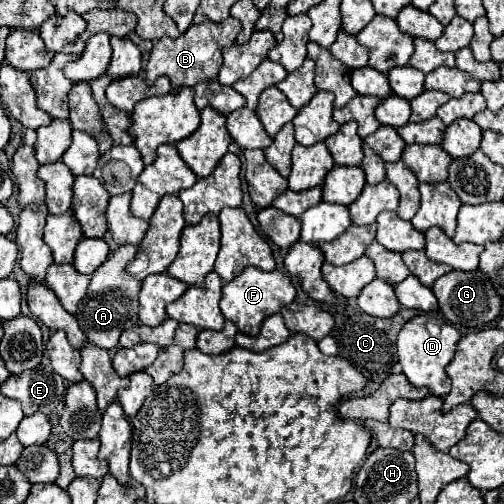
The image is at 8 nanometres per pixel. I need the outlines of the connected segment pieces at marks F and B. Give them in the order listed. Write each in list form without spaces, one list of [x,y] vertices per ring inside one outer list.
[[[249,266],[235,280],[231,280],[223,286],[221,312],[227,320],[237,324],[239,332],[243,332],[247,336],[257,336],[263,320],[281,312],[281,308],[291,304],[293,298],[295,298],[295,286],[291,284],[291,280],[285,274],[281,274],[277,270],[263,272],[263,270]]]
[[[229,16],[219,24],[209,20],[205,24],[193,24],[185,34],[181,34],[175,40],[161,38],[159,42],[155,42],[151,50],[151,58],[145,70],[147,84],[153,84],[159,76],[167,76],[171,80],[171,90],[177,92],[183,86],[195,86],[205,80],[215,80],[223,64],[223,48],[229,48],[235,44],[239,28],[241,28],[241,22]]]

